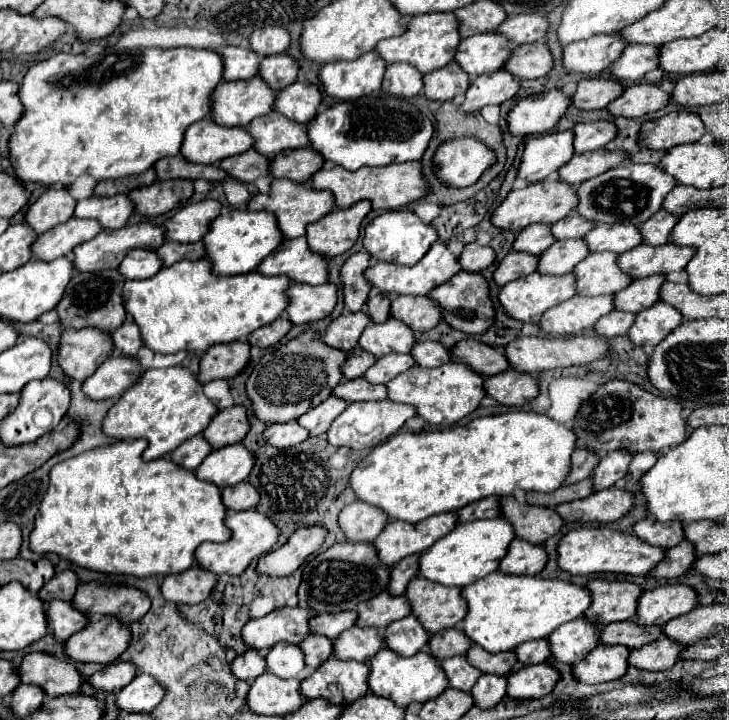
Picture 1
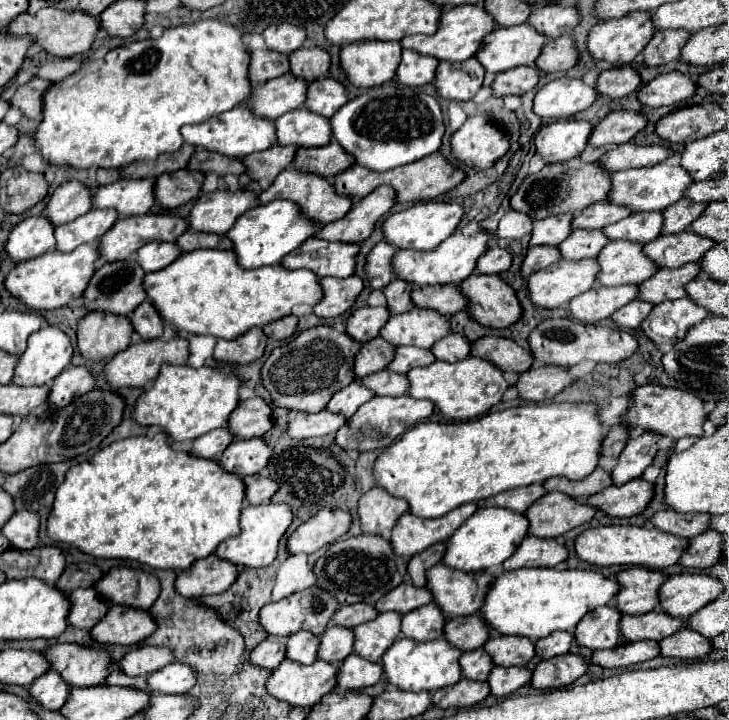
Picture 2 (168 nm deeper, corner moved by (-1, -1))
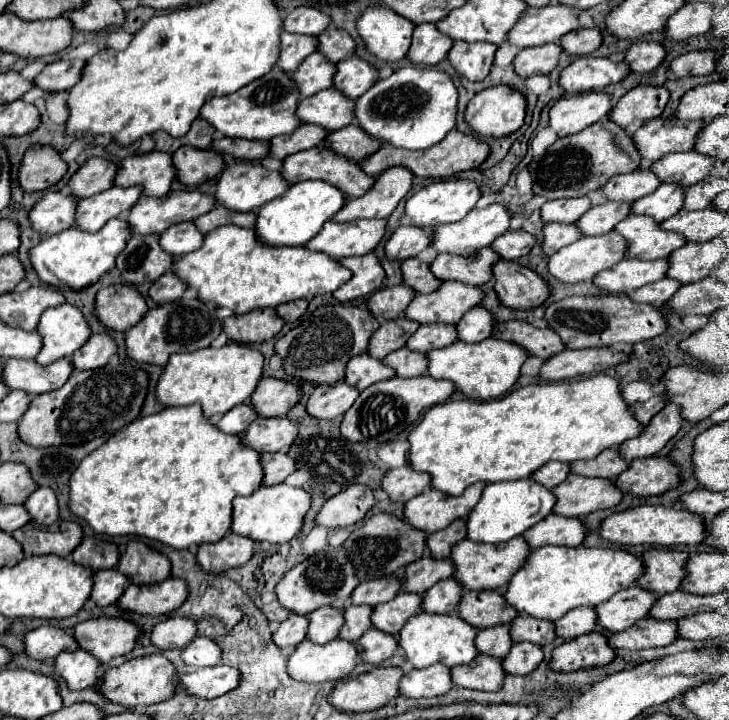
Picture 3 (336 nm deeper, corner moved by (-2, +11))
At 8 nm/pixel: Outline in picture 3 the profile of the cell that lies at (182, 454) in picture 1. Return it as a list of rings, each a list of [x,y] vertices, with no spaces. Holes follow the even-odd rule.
[[[243,402],[243,404],[235,406],[231,412],[223,414],[223,416],[215,422],[215,426],[217,426],[219,430],[223,430],[223,432],[229,432],[229,434],[237,434],[237,436],[239,436],[239,434],[243,434],[243,432],[247,430],[247,426],[249,426],[255,418],[257,418],[257,414],[253,412],[251,404]]]

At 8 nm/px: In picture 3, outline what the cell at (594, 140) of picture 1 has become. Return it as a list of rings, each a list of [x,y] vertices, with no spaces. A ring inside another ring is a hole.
[[[637,86],[637,88],[629,90],[623,98],[619,98],[617,106],[611,108],[611,112],[609,112],[609,120],[621,128],[627,128],[633,120],[643,120],[643,122],[653,120],[653,118],[661,116],[667,100],[669,100],[669,92],[663,86]]]

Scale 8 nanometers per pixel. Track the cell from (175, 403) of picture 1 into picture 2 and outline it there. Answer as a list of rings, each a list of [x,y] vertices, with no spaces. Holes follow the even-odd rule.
[[[162,364],[154,386],[148,388],[136,402],[134,418],[146,426],[162,426],[174,442],[196,440],[198,436],[222,428],[228,422],[228,416],[238,406],[238,390],[242,378],[236,376],[228,366],[222,368],[192,368],[192,366],[174,366]]]

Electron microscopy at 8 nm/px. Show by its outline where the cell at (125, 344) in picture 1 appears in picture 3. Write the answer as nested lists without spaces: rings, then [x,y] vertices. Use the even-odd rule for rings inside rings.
[[[171,272],[163,274],[159,280],[155,280],[149,288],[149,298],[155,300],[155,304],[167,304],[167,302],[175,302],[183,296],[185,292],[185,284]]]

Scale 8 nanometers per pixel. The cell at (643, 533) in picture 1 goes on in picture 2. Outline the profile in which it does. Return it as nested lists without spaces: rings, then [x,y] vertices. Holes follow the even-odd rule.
[[[662,510],[656,512],[652,516],[652,524],[656,528],[662,528],[664,532],[682,536],[682,538],[694,538],[698,536],[698,532],[706,532],[710,528],[710,514],[702,514],[702,512],[674,512],[674,510]]]

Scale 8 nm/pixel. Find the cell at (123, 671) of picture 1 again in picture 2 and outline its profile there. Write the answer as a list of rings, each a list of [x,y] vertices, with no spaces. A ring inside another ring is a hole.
[[[140,646],[136,650],[130,650],[120,660],[120,668],[128,676],[140,676],[140,674],[152,674],[170,662],[174,662],[172,648],[168,648],[168,646]]]

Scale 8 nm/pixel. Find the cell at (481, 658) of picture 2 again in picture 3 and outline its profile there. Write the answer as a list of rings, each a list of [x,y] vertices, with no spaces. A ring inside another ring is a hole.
[[[493,626],[487,630],[481,630],[475,638],[475,648],[481,654],[503,658],[511,650],[511,636],[509,626]]]

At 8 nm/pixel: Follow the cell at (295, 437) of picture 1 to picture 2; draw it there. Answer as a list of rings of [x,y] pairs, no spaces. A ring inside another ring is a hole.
[[[320,410],[316,414],[308,412],[292,412],[288,434],[294,438],[310,438],[310,436],[326,436],[330,432],[338,432],[346,424],[346,418],[336,412]],[[296,414],[296,418],[294,418]]]

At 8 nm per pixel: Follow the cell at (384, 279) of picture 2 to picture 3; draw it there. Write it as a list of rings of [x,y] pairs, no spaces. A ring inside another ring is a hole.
[[[399,226],[391,238],[385,242],[385,258],[387,260],[407,260],[417,256],[431,244],[431,232],[419,230],[415,226]]]

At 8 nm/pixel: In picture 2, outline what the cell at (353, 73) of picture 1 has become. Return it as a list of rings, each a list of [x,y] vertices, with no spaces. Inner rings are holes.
[[[360,40],[340,52],[340,64],[348,80],[358,88],[380,86],[390,82],[400,64],[402,44],[382,40]]]

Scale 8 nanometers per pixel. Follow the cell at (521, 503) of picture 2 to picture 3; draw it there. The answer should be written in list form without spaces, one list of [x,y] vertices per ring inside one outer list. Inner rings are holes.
[[[551,462],[551,464],[545,464],[543,468],[539,468],[539,472],[535,472],[535,476],[531,476],[531,480],[545,486],[547,490],[551,490],[557,484],[561,484],[567,474],[569,474],[567,462]]]

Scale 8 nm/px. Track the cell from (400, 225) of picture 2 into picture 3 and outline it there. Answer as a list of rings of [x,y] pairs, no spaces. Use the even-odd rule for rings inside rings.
[[[437,180],[421,188],[405,202],[405,216],[417,228],[433,228],[439,224],[455,222],[447,218],[463,218],[475,208],[479,188],[469,180]],[[443,218],[443,220],[435,220]]]

